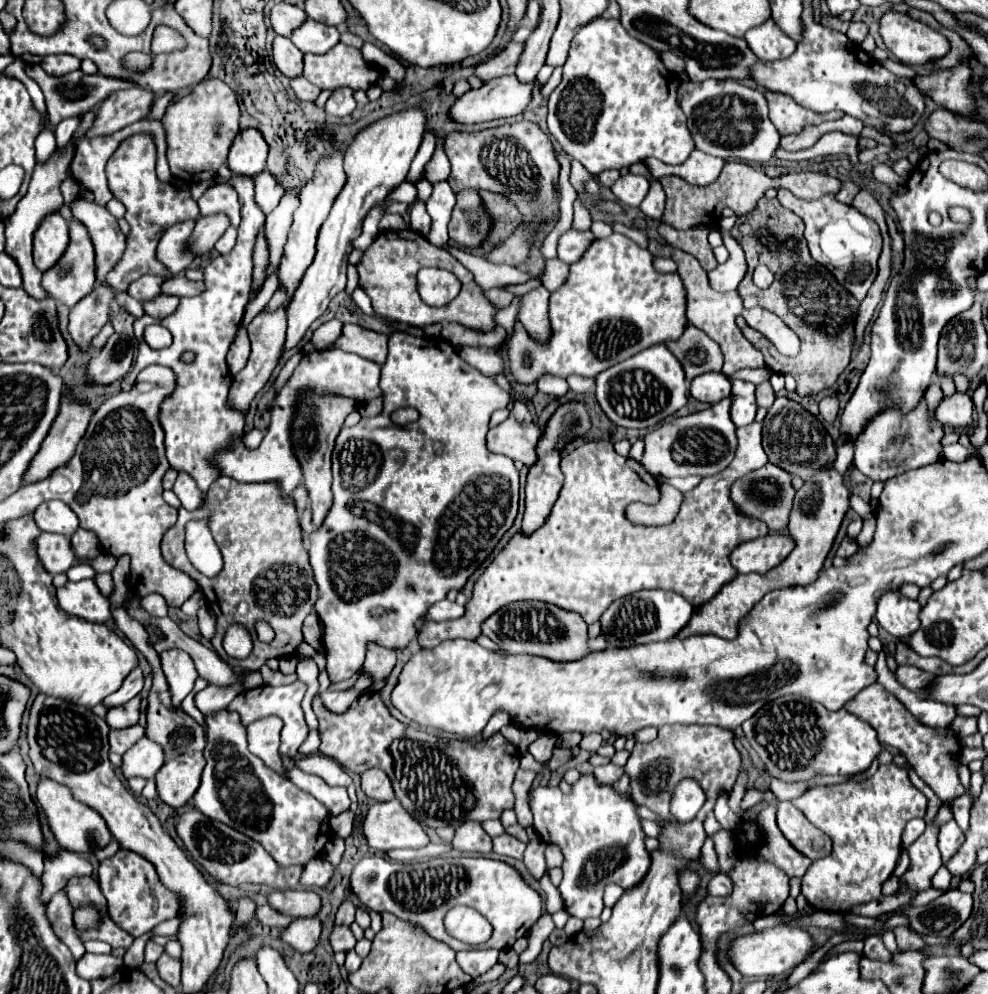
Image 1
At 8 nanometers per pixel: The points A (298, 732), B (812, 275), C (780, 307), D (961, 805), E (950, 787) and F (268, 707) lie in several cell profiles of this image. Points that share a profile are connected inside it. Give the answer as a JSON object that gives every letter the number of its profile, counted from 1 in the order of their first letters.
{"A":1,"B":2,"C":2,"D":3,"E":4,"F":1}

